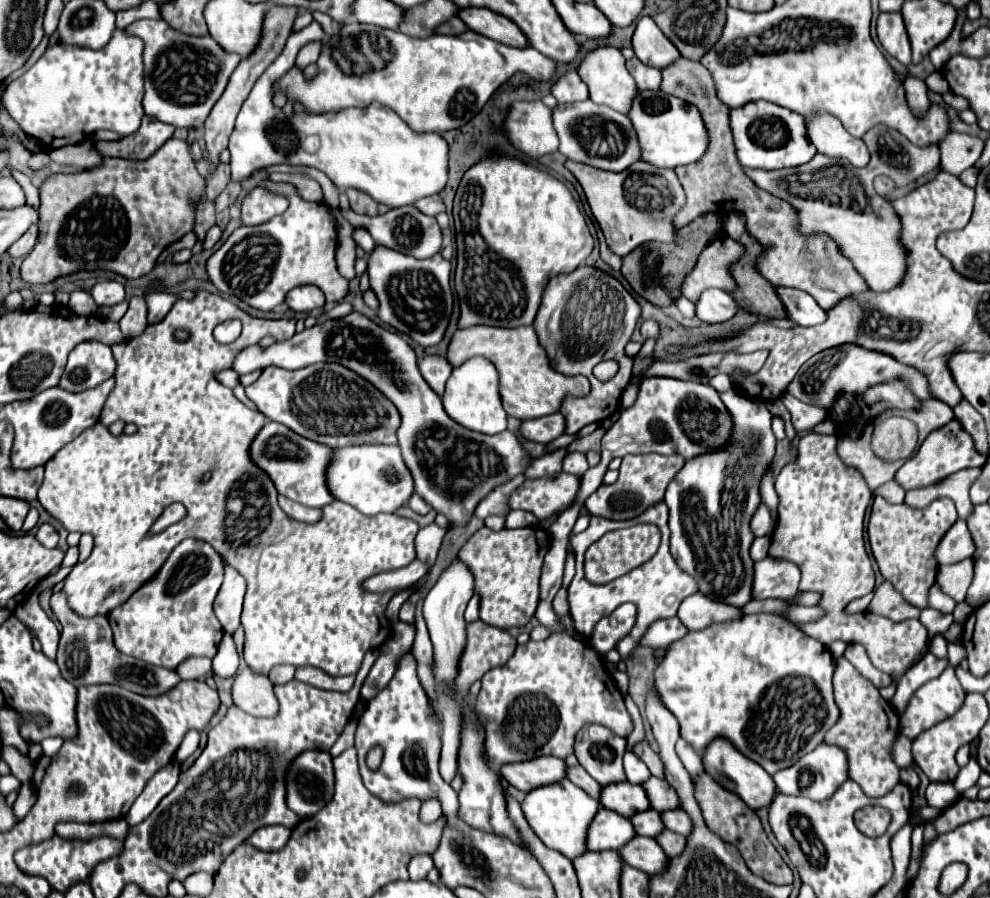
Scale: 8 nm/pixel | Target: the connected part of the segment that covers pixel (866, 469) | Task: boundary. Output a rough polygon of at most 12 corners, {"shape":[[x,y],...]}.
{"shape":[[869,432],[861,442],[839,436],[837,454],[875,492],[893,480],[901,460],[875,456]]}

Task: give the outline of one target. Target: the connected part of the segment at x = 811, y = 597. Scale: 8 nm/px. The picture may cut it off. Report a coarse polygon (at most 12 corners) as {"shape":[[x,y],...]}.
{"shape":[[767,556],[755,562],[753,598],[819,604],[799,590],[799,568]]}

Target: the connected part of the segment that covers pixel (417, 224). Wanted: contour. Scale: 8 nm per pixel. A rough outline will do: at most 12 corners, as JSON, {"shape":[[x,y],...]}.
{"shape":[[415,206],[343,212],[375,244],[413,258],[441,250],[441,228]]}

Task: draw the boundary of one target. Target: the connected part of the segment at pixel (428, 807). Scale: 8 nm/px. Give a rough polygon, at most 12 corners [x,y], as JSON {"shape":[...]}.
{"shape":[[425,800],[421,820],[431,822],[441,816],[441,802]]}

